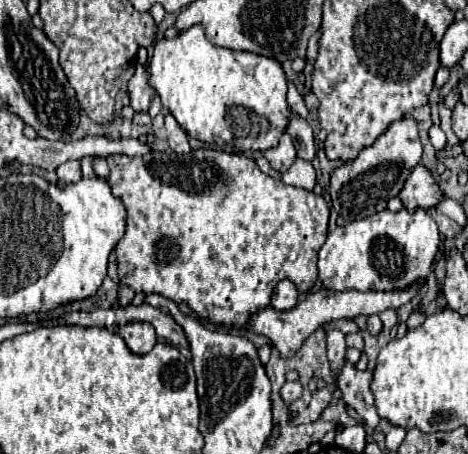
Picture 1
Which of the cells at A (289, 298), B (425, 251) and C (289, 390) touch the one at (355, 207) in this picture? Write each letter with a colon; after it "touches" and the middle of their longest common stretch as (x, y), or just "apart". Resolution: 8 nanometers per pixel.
A: apart
B: touches (366, 217)
C: apart

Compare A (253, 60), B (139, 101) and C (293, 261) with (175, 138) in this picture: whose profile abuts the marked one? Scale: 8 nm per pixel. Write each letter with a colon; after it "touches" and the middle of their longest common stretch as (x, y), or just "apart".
A: touches (177, 122)
B: apart
C: touches (181, 155)

